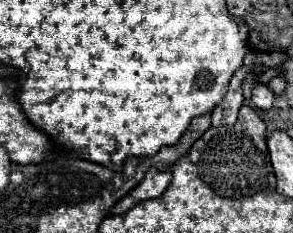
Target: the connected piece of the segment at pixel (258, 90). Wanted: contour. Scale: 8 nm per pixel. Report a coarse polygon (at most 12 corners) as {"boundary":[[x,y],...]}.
{"boundary":[[257,84],[251,102],[259,110],[269,110],[273,92]]}

